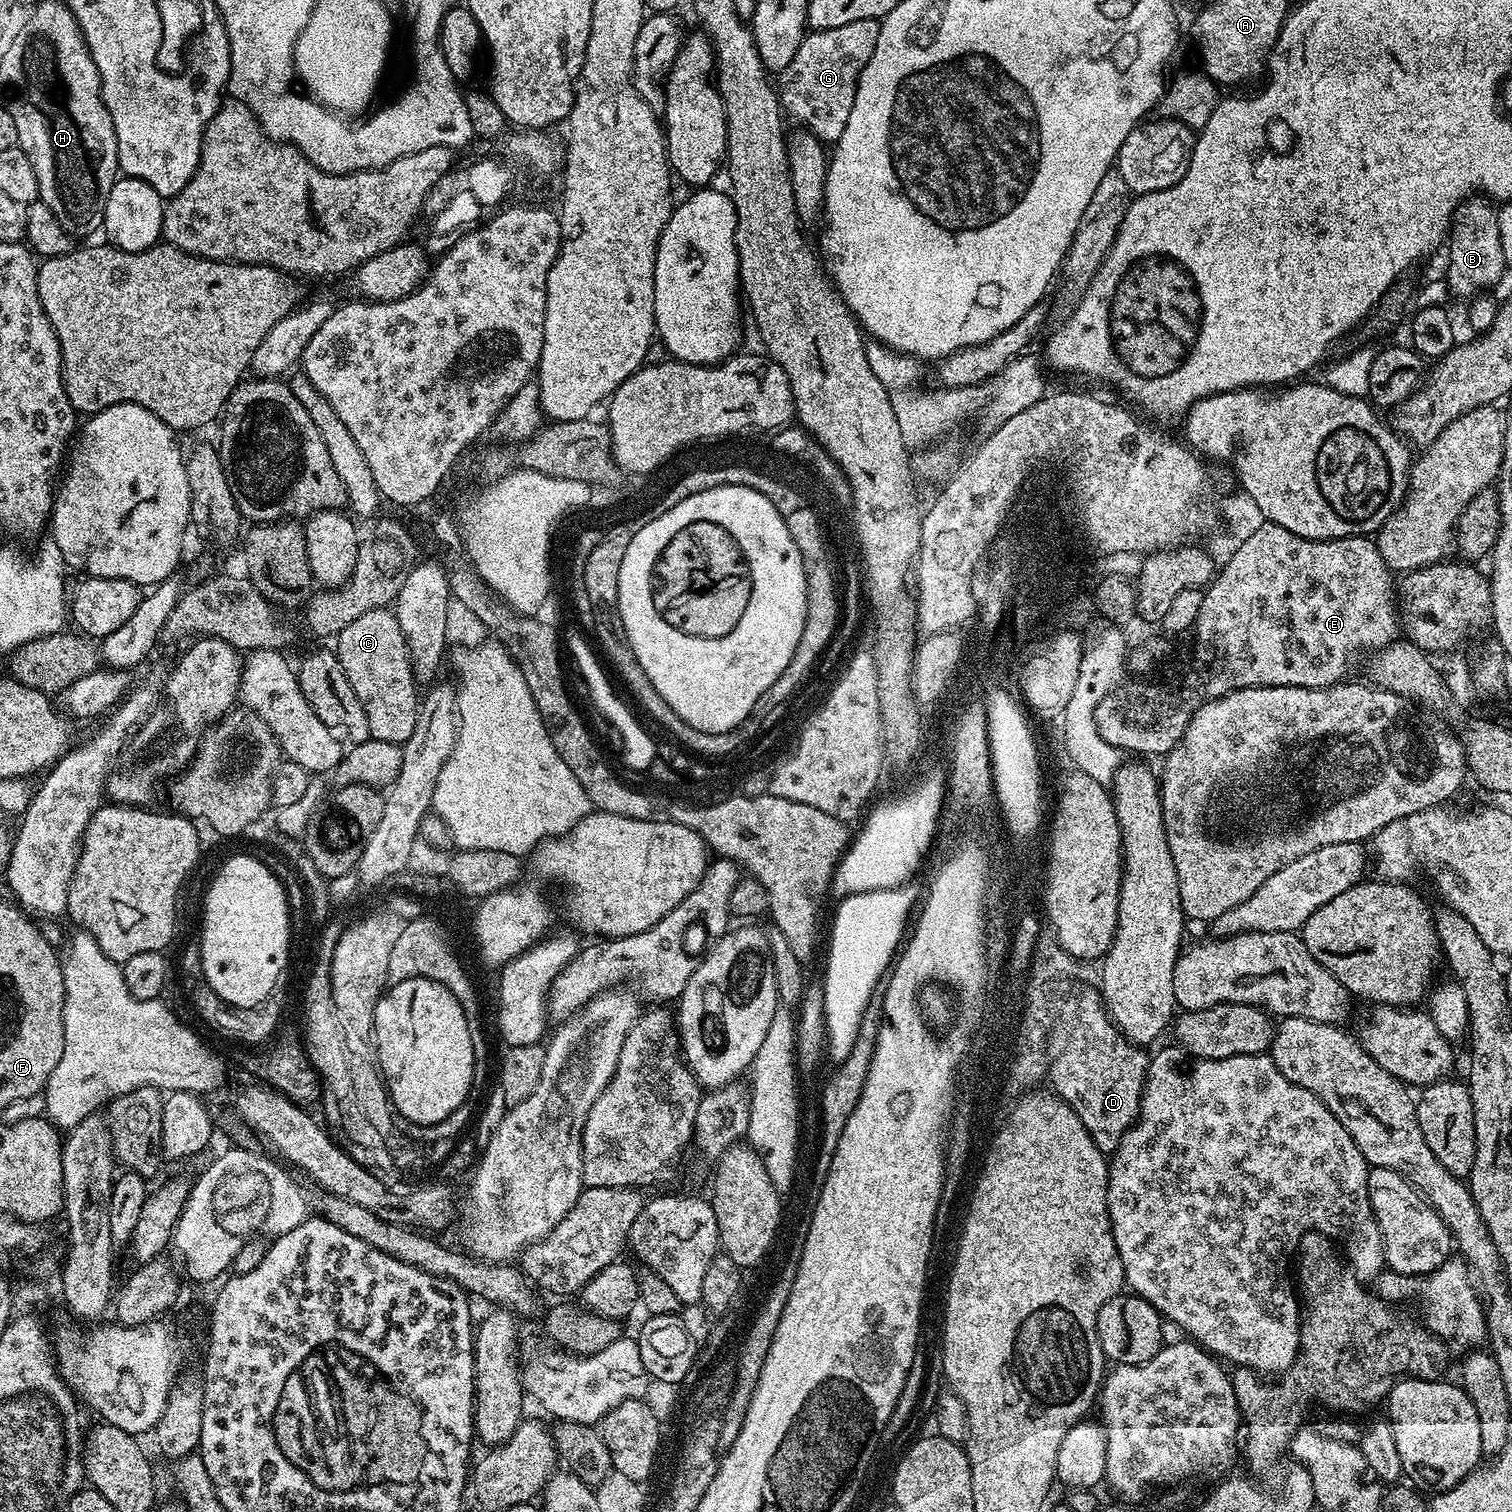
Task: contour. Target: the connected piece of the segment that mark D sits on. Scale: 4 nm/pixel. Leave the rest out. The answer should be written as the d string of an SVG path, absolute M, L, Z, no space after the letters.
M1096 999L1085 1002L1084 1009L1080 1012L1080 1025L1077 1026L1076 1033L1072 1036L1072 1041L1070 1041L1057 1056L1055 1053L1054 1059L1051 1061L1050 1082L1052 1080L1053 1086L1051 1085L1051 1087L1054 1089L1055 1095L1066 1101L1078 1114L1078 1118L1082 1118L1082 1126L1086 1126L1090 1138L1094 1138L1094 1146L1098 1146L1098 1150L1102 1153L1111 1154L1115 1152L1120 1144L1121 1138L1132 1129L1132 1125L1140 1118L1140 1103L1144 1097L1144 1083L1148 1077L1148 1062L1150 1059L1149 1053L1146 1054L1144 1052L1147 1051L1145 1051L1141 1045L1132 1043L1132 1041L1113 1024L1111 1016L1109 1016L1107 1011L1102 1007L1101 1001Z

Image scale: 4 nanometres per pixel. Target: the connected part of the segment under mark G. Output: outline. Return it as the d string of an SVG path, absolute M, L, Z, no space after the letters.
M863 20L862 22L846 22L846 26L834 26L821 32L812 30L805 35L784 71L779 73L778 95L781 109L789 117L797 120L799 127L805 132L813 132L821 142L834 142L842 138L842 130L846 130L846 122L850 122L850 110L854 106L856 83L866 70L866 62L870 62L870 54L874 54L874 46L878 46L880 20Z

